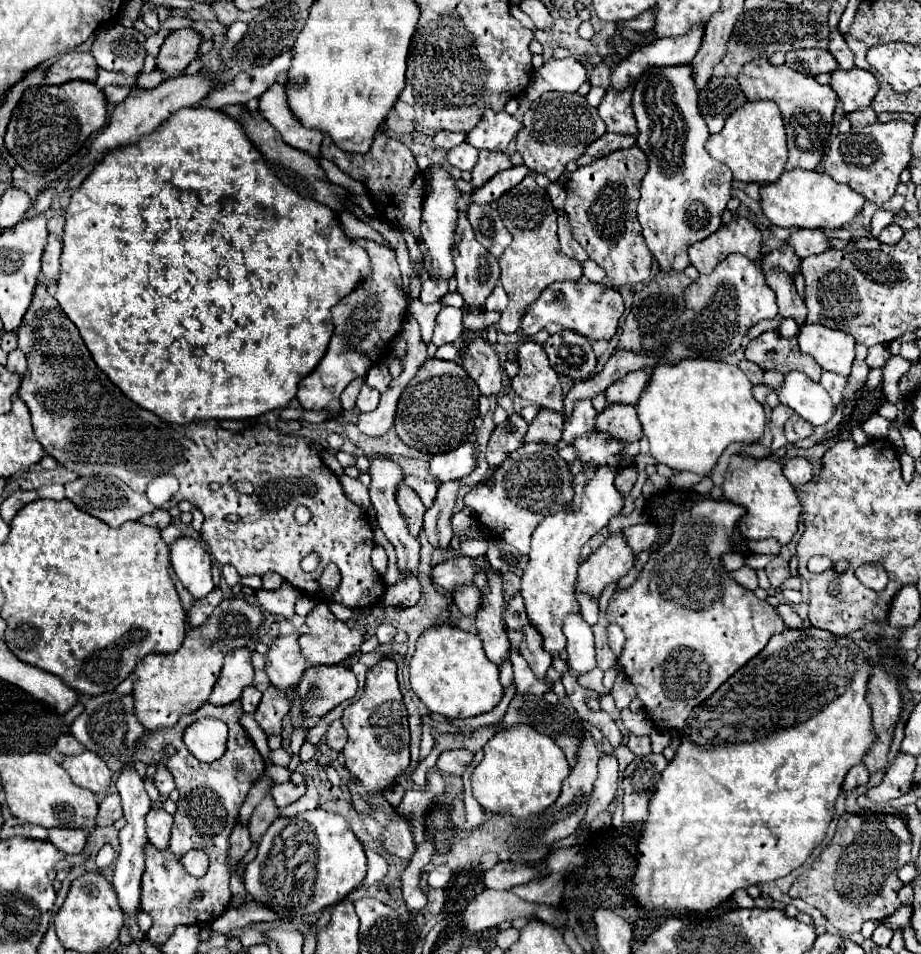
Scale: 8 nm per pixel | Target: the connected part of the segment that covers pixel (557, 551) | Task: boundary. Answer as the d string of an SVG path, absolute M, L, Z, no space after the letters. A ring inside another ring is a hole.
M592 433L576 439L574 447L578 449L578 459L584 461L584 473L574 477L576 485L576 507L564 515L546 517L532 535L532 549L528 553L530 563L522 575L522 597L526 601L526 613L534 629L542 635L542 645L548 653L558 655L564 651L564 619L570 613L580 613L580 605L574 597L574 581L580 565L580 553L586 541L590 541L602 527L608 525L608 519L618 515L624 507L622 495L614 487L616 477L616 455L622 453L622 445L608 435Z

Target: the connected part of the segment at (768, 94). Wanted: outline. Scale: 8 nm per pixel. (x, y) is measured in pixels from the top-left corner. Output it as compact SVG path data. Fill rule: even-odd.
M756 59L744 65L744 69L738 75L738 83L742 91L746 93L748 101L762 101L770 99L780 107L786 135L788 135L788 163L786 169L816 169L822 161L828 131L832 131L832 113L838 103L836 93L832 91L830 85L818 85L814 77L800 75L784 65L772 67L768 59Z

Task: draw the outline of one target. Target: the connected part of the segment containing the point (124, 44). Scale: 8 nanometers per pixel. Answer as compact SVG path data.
M106 23L96 31L92 55L102 69L136 77L144 67L144 59L140 63L140 45L144 43L146 37L138 29L128 29L120 23Z

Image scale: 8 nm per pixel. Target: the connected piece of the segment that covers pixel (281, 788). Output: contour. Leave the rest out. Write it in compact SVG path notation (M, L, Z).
M288 781L288 783L272 787L272 799L278 805L278 809L284 809L290 803L294 803L296 799L300 799L304 795L304 791L306 791L304 783L302 785L294 785L292 781Z

